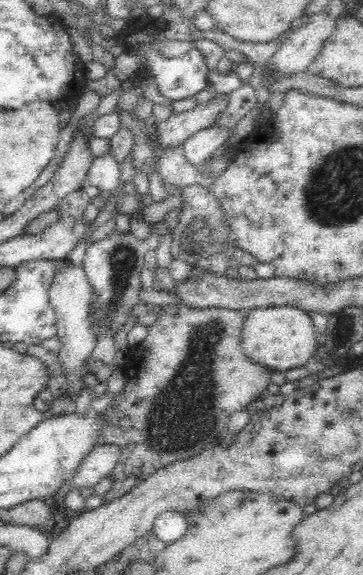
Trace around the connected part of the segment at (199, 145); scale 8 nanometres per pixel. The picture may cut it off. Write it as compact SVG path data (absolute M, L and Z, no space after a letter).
M216 125L197 131L183 143L183 152L192 165L200 166L206 159L224 144L234 127L222 130Z

